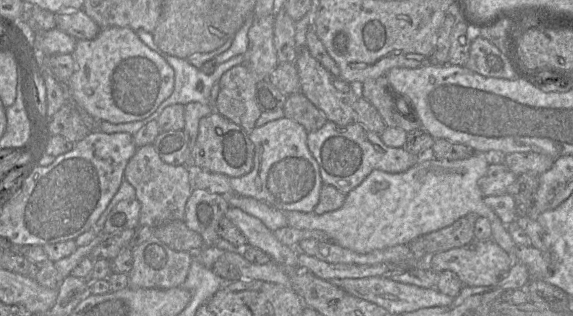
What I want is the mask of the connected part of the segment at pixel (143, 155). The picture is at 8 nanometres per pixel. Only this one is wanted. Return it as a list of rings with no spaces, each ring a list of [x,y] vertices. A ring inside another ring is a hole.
[[[153,144],[137,149],[125,168],[124,178],[134,187],[136,198],[141,204],[140,225],[154,229],[164,223],[184,221],[186,205],[193,191],[193,171],[186,165],[174,166],[164,162]]]

